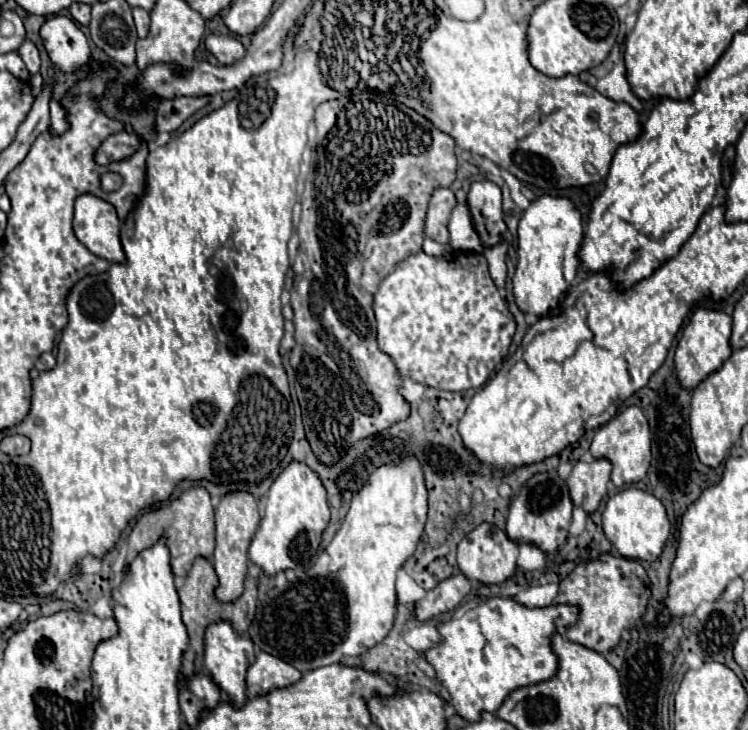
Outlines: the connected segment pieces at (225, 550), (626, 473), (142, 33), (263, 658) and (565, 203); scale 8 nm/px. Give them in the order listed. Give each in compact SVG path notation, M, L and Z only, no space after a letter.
M230 491L226 493L216 507L216 549L214 549L214 569L220 579L220 587L216 589L216 597L220 601L234 601L244 591L244 577L248 575L248 547L254 531L258 529L260 513L258 499L246 491Z
M636 405L626 407L622 413L618 413L612 421L608 421L604 427L600 427L594 435L594 441L590 445L590 451L594 457L606 457L612 461L612 481L616 487L622 487L626 483L636 483L646 477L646 471L652 461L650 453L650 425L644 415L644 411Z
M134 7L132 15L134 15L136 29L138 29L138 37L146 37L148 29L150 29L150 13L146 9L142 9L142 7Z
M260 651L246 675L248 697L264 695L276 687L288 687L288 685L296 683L300 677L302 677L302 673L296 667L288 665L286 661L270 655L270 653Z
M542 195L530 203L518 223L518 265L514 273L514 297L524 313L544 317L556 313L560 299L578 273L578 249L584 227L576 203L568 197Z

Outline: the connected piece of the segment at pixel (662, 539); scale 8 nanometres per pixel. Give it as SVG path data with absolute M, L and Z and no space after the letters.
M628 487L608 499L602 511L602 527L608 541L616 545L620 555L636 561L654 561L662 553L670 535L670 521L660 499L636 487Z

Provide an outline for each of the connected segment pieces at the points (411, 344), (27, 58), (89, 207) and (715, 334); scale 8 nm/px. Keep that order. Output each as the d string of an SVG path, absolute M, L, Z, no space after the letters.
M424 251L400 261L396 265L396 269L380 283L376 295L374 295L374 313L376 313L376 321L378 321L378 347L380 351L384 351L386 355L390 355L390 359L394 361L398 373L402 378L402 388L400 393L409 403L418 403L422 399L422 395L426 393L428 387L432 389L446 389L450 393L462 393L466 389L478 389L484 385L484 381L488 379L488 375L494 371L494 367L498 363L502 363L502 359L508 355L508 347L512 343L514 331L516 331L516 321L514 315L508 309L506 299L500 295L500 289L494 285L490 273L488 273L488 261L482 253L454 253L454 255L440 255L440 257L430 257Z
M24 39L24 43L18 49L18 55L22 57L22 61L26 63L26 69L32 73L36 73L40 69L40 53L36 49L36 45L30 39Z
M92 193L76 197L74 233L94 255L104 257L110 263L124 261L120 245L120 219L114 205L108 201Z
M700 307L694 311L694 315L690 317L688 325L682 331L682 339L678 341L674 359L680 383L684 387L694 389L708 373L714 373L730 357L732 353L730 335L732 335L732 315L714 307Z

